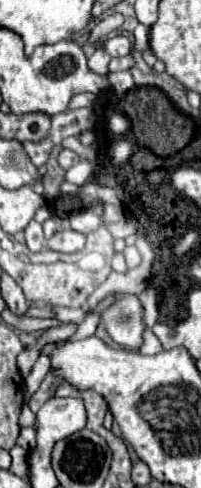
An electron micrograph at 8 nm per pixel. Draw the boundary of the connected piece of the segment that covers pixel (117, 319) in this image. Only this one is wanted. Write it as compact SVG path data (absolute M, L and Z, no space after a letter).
M121 295L103 315L103 325L111 339L125 349L139 349L143 339L143 307L135 295Z

